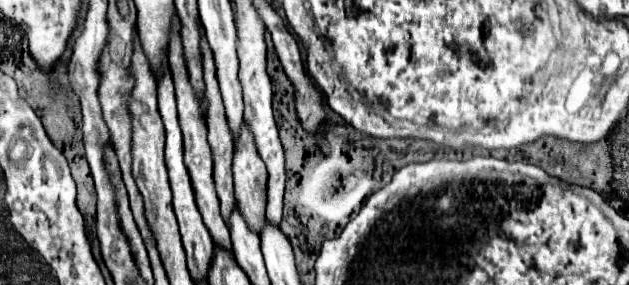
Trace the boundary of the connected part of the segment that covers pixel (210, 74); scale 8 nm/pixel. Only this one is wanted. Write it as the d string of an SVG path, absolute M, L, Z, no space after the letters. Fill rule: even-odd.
M201 40L201 52L203 52L203 74L205 74L205 96L209 102L209 110L207 110L207 130L209 130L209 146L211 146L211 154L213 154L213 180L215 180L215 188L217 188L217 196L221 202L221 216L229 226L229 216L235 208L235 194L233 194L233 172L231 172L231 160L233 160L233 140L229 136L229 128L227 128L227 120L225 120L225 108L221 102L221 94L219 94L219 84L217 84L217 76L215 76L215 62L211 56L211 48L207 44L207 40Z

